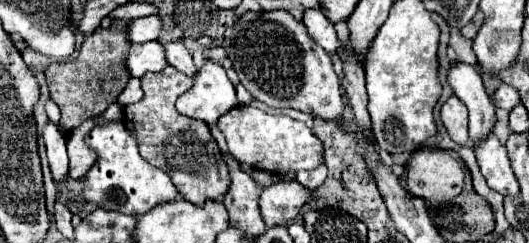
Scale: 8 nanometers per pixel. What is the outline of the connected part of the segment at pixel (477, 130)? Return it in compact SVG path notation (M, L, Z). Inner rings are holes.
M453 62L447 72L447 82L453 88L453 94L469 110L469 138L485 138L495 124L495 104L489 98L479 70L465 62Z

